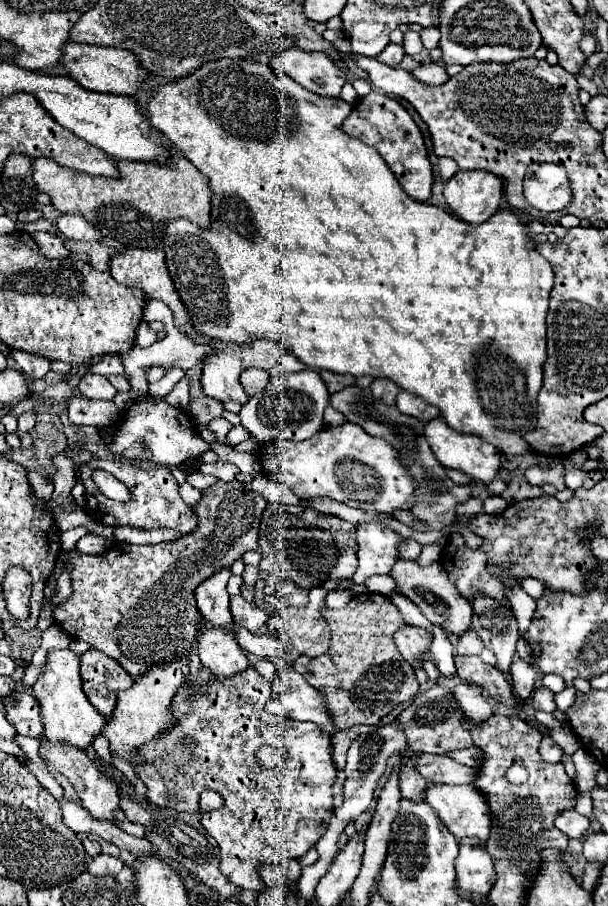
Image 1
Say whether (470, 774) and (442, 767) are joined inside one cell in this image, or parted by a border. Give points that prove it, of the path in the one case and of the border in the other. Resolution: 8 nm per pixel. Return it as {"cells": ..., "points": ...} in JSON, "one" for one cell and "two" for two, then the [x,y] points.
{"cells":"one","points":[[456,773]]}

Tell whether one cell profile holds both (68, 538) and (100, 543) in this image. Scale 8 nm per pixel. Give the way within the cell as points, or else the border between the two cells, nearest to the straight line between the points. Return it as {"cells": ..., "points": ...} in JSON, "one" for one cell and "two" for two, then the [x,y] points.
{"cells":"two","points":[[75,550],[77,541],[79,541],[81,537],[90,534],[90,532]]}

